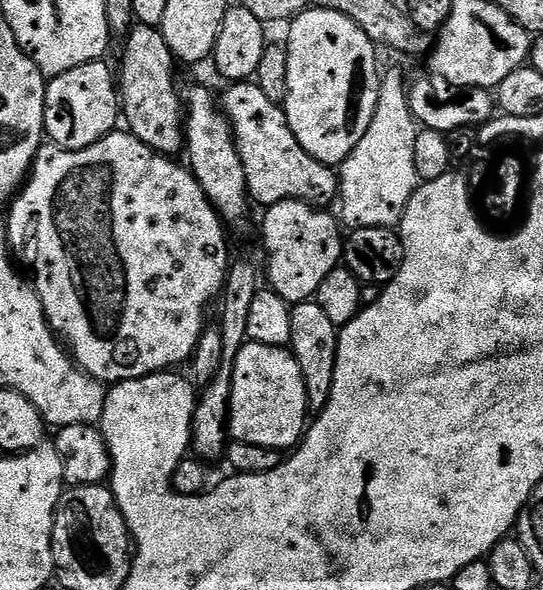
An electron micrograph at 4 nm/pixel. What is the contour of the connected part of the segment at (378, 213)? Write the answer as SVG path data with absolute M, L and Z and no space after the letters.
M397 70L384 71L379 88L379 104L363 140L355 144L351 156L339 167L339 218L350 231L359 228L397 228L411 196L417 191L419 179L415 172L415 140L418 121L409 107L407 81Z

